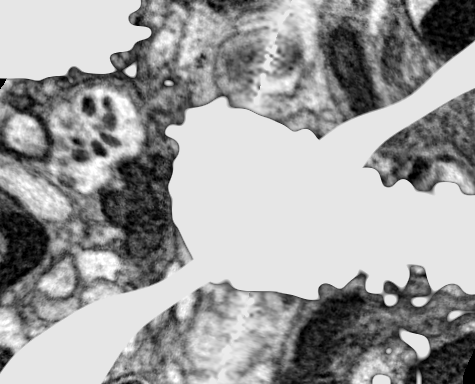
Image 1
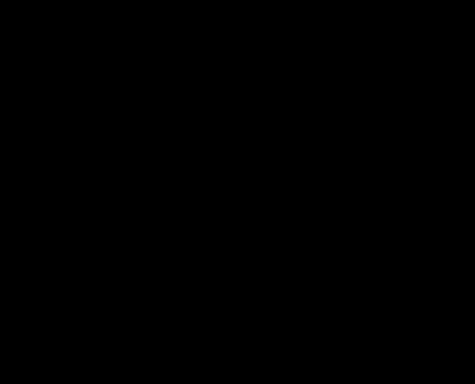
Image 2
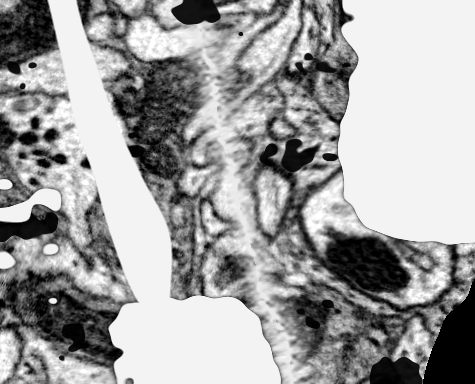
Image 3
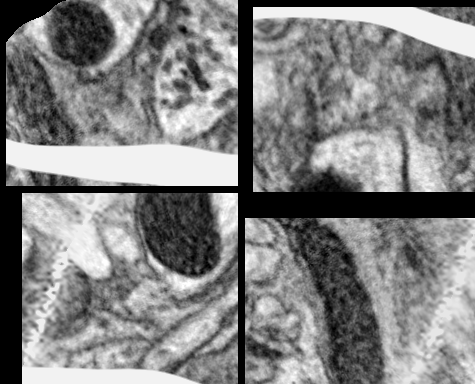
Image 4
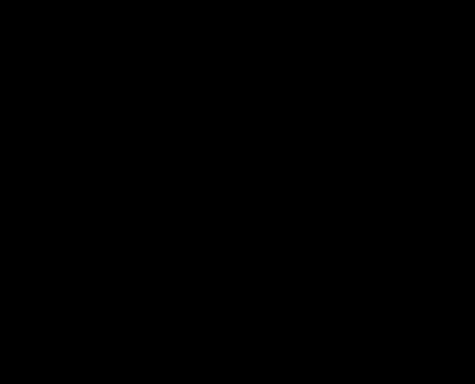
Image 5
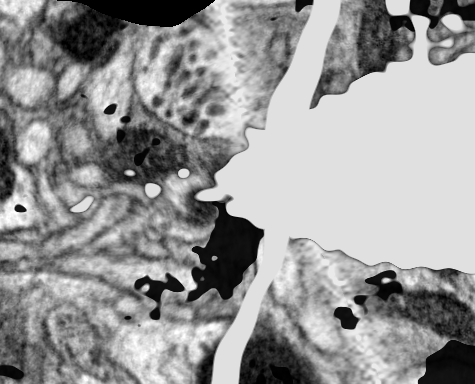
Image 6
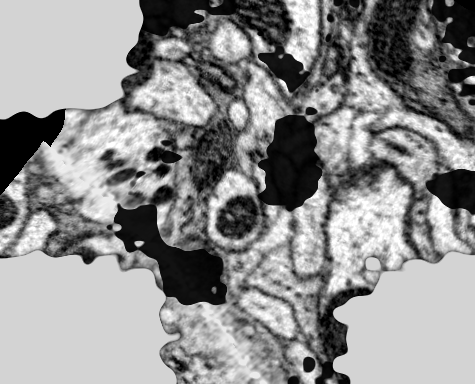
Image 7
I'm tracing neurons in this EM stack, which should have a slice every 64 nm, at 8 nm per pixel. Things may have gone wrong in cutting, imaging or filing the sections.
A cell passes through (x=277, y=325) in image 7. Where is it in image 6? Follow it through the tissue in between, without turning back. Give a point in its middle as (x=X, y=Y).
(x=286, y=289)

